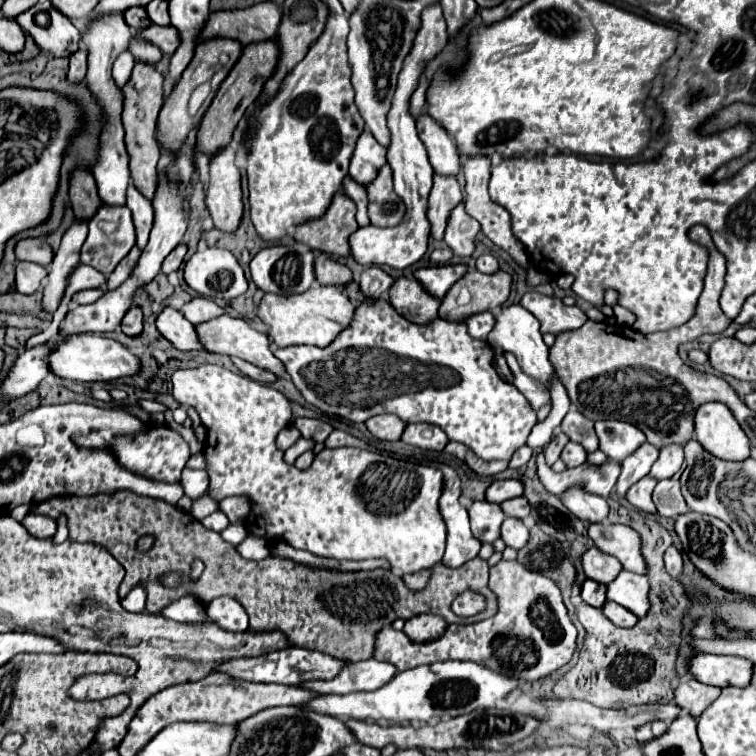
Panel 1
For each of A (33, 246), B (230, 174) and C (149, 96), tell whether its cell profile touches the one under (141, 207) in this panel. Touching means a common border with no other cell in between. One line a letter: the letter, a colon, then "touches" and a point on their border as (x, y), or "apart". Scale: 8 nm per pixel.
A: apart
B: apart
C: touches (139, 190)

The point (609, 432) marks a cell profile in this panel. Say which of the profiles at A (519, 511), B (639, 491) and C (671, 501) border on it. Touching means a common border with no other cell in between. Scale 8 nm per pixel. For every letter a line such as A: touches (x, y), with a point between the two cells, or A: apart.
A: apart
B: apart
C: apart

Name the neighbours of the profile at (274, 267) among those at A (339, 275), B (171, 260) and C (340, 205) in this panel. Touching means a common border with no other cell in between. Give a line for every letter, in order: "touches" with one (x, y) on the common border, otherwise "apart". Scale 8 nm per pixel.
A: touches (313, 267)
B: apart
C: touches (305, 245)

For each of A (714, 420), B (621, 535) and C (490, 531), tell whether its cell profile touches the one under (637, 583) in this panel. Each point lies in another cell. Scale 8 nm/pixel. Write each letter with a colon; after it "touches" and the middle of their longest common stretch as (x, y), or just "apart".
A: apart
B: touches (635, 572)
C: apart

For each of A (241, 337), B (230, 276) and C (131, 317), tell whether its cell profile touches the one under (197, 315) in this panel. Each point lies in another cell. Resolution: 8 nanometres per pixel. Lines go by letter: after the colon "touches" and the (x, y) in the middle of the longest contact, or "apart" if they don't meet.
A: touches (210, 318)
B: touches (205, 296)
C: apart

